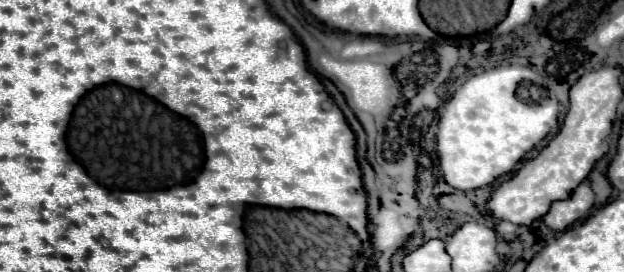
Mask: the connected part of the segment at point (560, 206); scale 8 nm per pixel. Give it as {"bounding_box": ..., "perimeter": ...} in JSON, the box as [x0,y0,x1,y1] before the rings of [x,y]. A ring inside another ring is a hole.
{"bounding_box":[543,181,595,231],"perimeter":[[[583,181],[573,191],[571,199],[555,201],[551,205],[551,209],[547,211],[547,215],[543,217],[543,221],[553,231],[565,231],[569,225],[573,225],[575,221],[579,221],[587,215],[587,211],[593,207],[593,201],[595,201],[595,193],[593,193],[589,181]]]}

